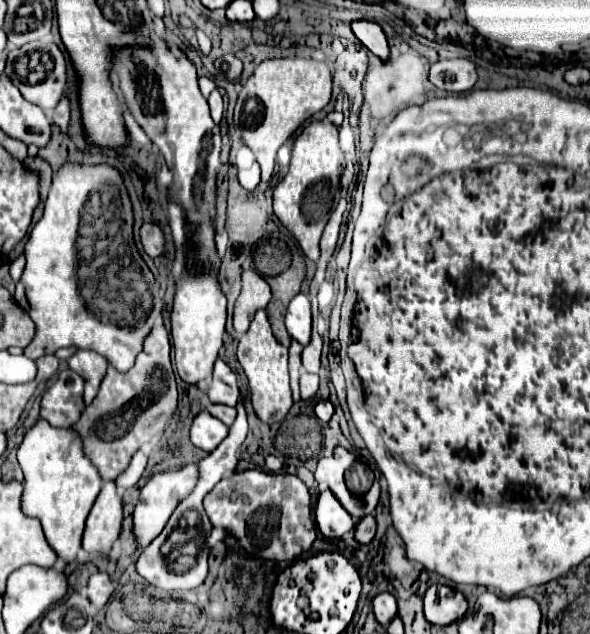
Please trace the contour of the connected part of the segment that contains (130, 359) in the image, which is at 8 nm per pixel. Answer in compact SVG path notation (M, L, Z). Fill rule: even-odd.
M65 163L61 169L57 169L49 195L45 199L45 211L43 217L39 219L37 225L33 225L29 233L29 241L25 245L25 271L21 281L17 283L15 299L17 303L29 313L29 317L35 323L35 337L33 341L25 347L25 357L29 359L39 359L43 355L55 353L61 347L77 347L77 349L91 349L99 355L103 355L119 373L127 373L133 365L137 355L141 353L145 337L151 333L151 317L141 321L137 329L117 329L115 325L101 325L89 309L85 309L85 303L81 301L81 291L77 289L77 229L79 229L79 219L81 219L81 209L91 195L91 191L99 191L99 175L121 175L115 167L111 165L81 165L81 163Z

